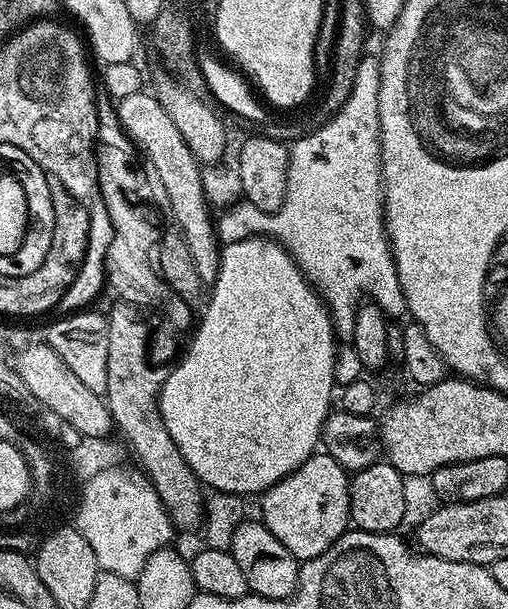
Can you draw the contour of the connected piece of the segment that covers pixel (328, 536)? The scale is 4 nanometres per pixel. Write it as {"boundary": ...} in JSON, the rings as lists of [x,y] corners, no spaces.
{"boundary":[[[326,453],[312,455],[294,473],[290,473],[282,481],[278,481],[263,492],[259,500],[262,521],[295,559],[305,560],[318,557],[318,553],[326,553],[338,537],[350,527],[350,482],[349,472],[345,471],[334,457]]]}

